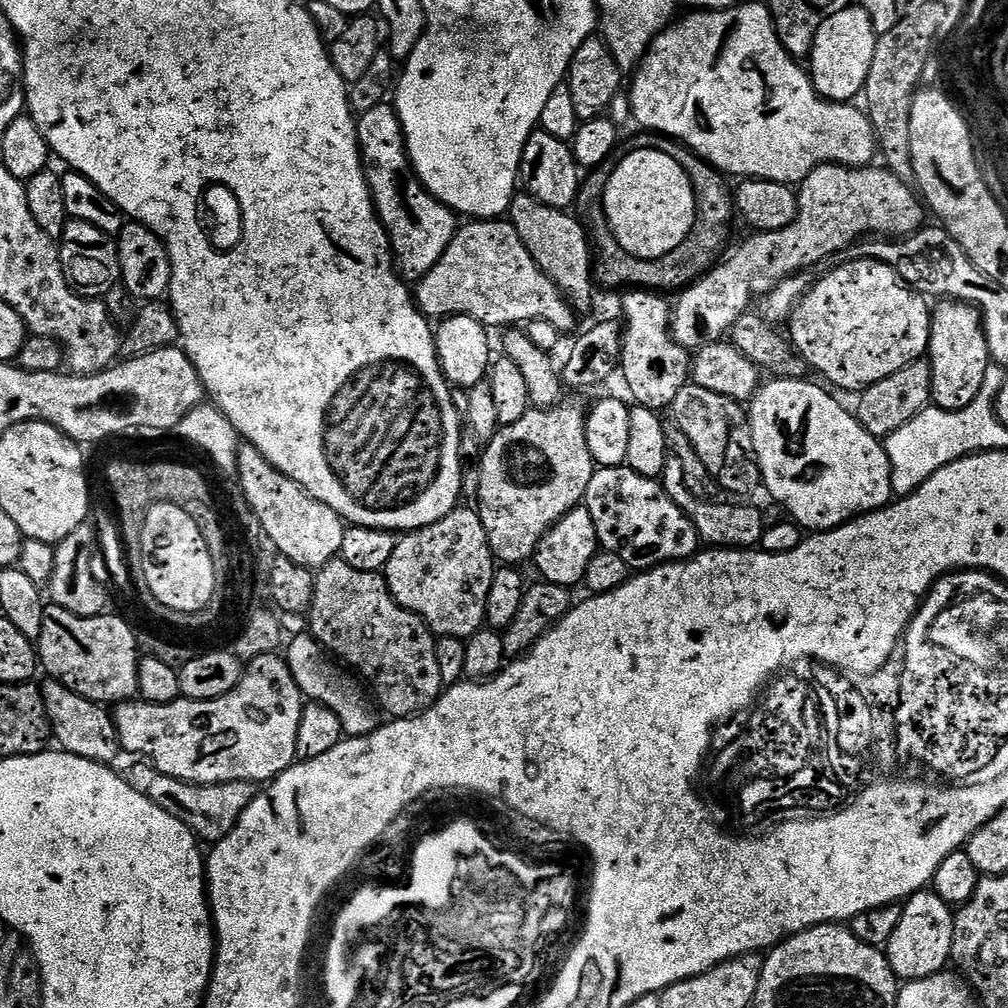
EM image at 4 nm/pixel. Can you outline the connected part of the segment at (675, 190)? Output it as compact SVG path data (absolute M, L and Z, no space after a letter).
M643 148L626 158L622 158L622 162L614 170L614 174L610 174L610 182L606 186L606 194L604 195L604 209L606 210L606 218L610 222L610 230L618 242L618 246L622 246L622 250L634 258L638 258L639 260L653 260L654 258L662 258L666 254L673 252L691 234L692 227L696 221L696 192L692 189L692 183L686 174L686 170L682 170L682 166L678 166L678 162L674 162L671 151L659 148Z

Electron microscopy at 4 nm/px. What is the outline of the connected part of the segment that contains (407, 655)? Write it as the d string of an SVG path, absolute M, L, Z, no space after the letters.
M337 558L319 569L315 577L314 598L306 619L312 627L309 628L311 636L321 648L370 685L375 703L385 713L388 711L389 717L418 716L434 706L445 685L434 655L437 637L428 629L428 623L418 614L398 606L380 572L354 570Z

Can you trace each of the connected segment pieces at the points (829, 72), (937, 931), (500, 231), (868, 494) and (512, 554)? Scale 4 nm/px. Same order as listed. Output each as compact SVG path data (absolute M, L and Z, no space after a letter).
M855 6L838 8L829 11L818 26L810 57L810 75L813 86L825 100L852 102L855 96L859 97L863 93L868 81L878 33L866 10Z
M934 891L915 892L903 901L902 922L898 922L886 946L886 955L894 974L907 982L945 971L952 958L955 921L953 909Z
M504 218L473 219L465 224L465 228L457 227L446 254L438 258L438 266L415 285L414 299L420 311L429 318L469 316L492 330L541 320L550 322L561 334L568 334L576 324L577 313L564 299L564 293L530 258L530 250L522 246L522 238L518 238L518 230L511 222Z
M808 378L769 381L769 384L761 383L746 404L746 436L756 465L760 467L763 491L768 491L801 529L812 534L828 532L891 504L894 499L892 467L883 443L871 436L855 415L831 396L833 393L827 387L819 388Z
M561 402L553 408L529 407L528 413L518 422L505 424L491 440L483 445L479 457L480 481L476 484L476 500L490 550L504 566L520 566L523 560L531 561L542 538L566 513L584 503L590 478L597 470L586 442L586 408L580 404Z

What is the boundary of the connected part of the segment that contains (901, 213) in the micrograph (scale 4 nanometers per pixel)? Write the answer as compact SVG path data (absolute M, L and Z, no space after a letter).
M819 164L798 185L798 214L790 226L752 234L677 295L680 297L676 304L674 300L670 312L670 327L676 343L689 350L699 350L705 344L723 341L731 333L734 322L753 307L752 299L763 297L778 282L807 273L807 268L822 263L835 252L843 253L861 238L911 236L925 227L926 208L913 185L889 172L887 167L876 167Z

